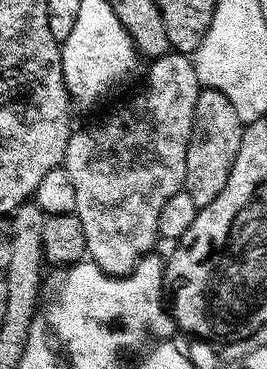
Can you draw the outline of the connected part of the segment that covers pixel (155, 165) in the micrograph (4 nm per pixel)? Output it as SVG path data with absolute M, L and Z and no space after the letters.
M169 52L161 58L153 58L147 63L148 87L141 94L136 94L125 106L117 108L113 114L108 114L97 126L88 126L85 130L80 128L73 129L70 140L66 144L66 156L62 163L64 171L74 180L74 192L78 195L76 205L76 215L78 220L82 220L82 228L86 232L87 257L93 262L97 262L107 274L113 276L123 276L133 273L143 263L147 254L153 253L157 249L156 242L161 241L160 236L160 217L162 208L166 208L166 200L184 189L184 177L186 176L186 156L188 155L188 145L192 139L192 125L194 124L194 104L198 104L198 96L201 92L196 63L189 55Z

